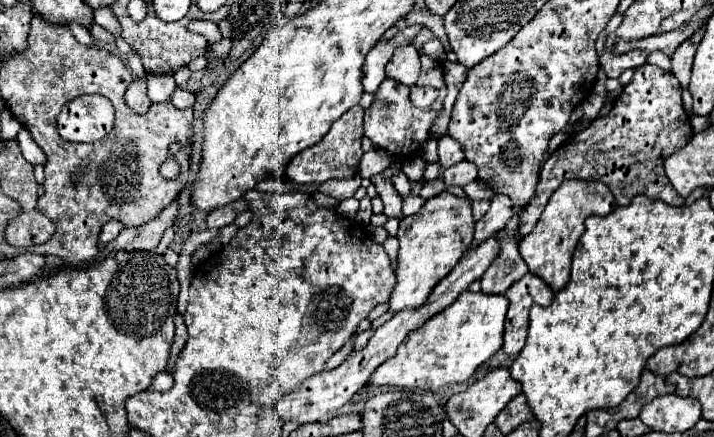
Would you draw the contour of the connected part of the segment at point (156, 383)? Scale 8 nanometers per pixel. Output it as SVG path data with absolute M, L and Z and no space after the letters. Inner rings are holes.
M163 371L163 373L159 373L159 375L155 375L155 377L153 377L151 387L153 387L153 389L157 389L157 391L171 389L171 387L173 387L173 377L171 377L167 371Z

